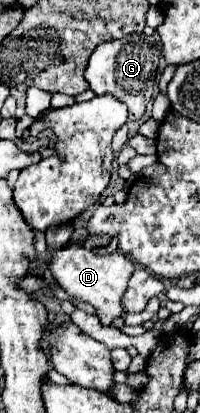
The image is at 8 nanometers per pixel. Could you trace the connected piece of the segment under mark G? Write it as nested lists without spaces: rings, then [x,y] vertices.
[[[130,34],[122,40],[98,44],[88,60],[84,78],[94,94],[110,94],[116,100],[124,102],[128,106],[128,120],[140,120],[144,116],[146,104],[154,94],[160,58],[162,50],[158,38],[144,34]]]

